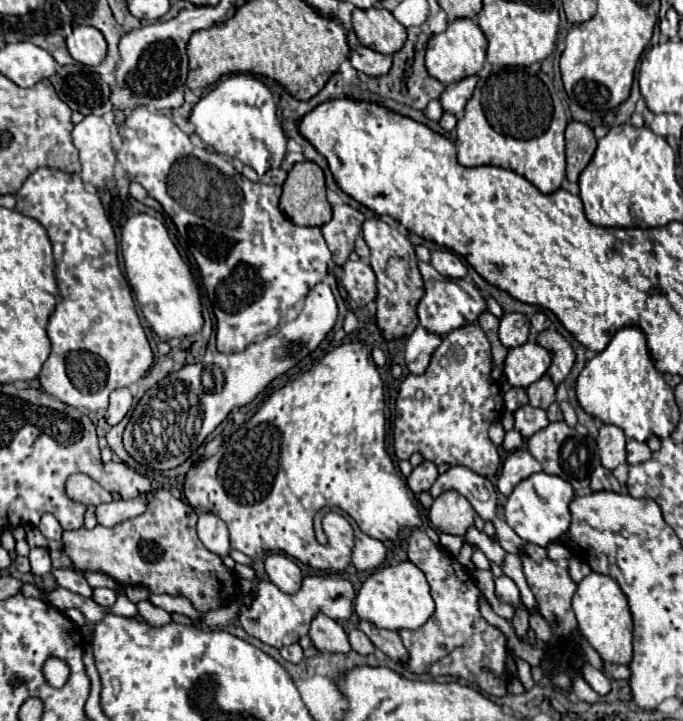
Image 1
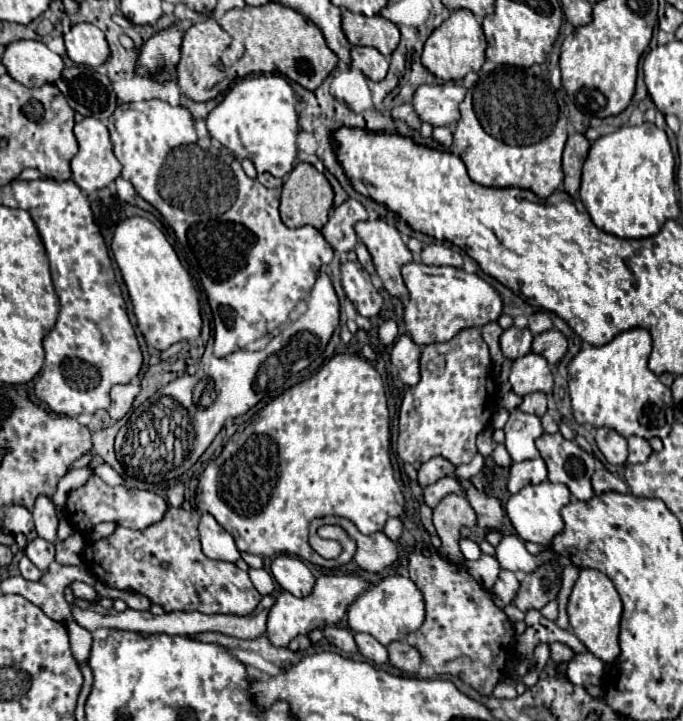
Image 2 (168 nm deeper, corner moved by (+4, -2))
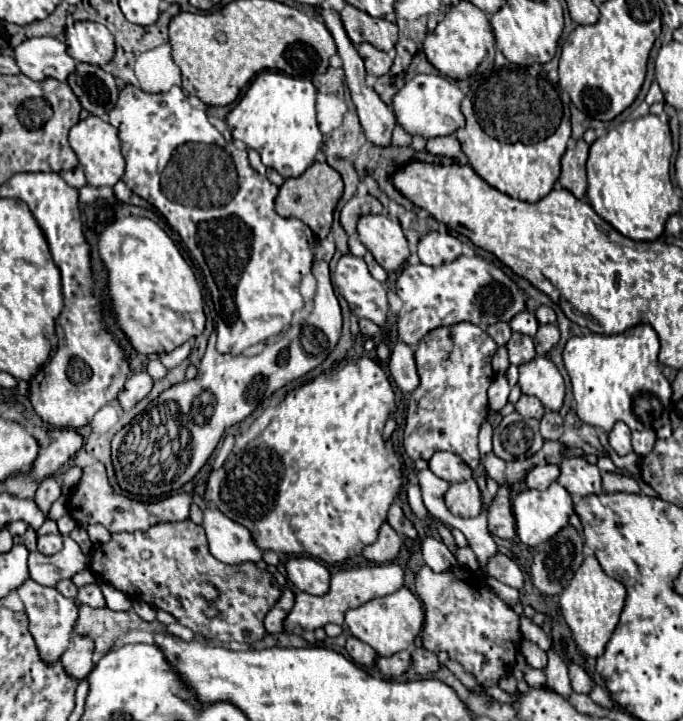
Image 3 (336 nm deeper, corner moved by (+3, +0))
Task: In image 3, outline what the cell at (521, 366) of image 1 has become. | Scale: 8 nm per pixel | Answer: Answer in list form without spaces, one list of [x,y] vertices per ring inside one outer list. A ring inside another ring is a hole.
[[[536,356],[532,362],[522,364],[518,384],[522,388],[522,394],[536,396],[548,410],[556,412],[564,404],[564,378],[554,362],[546,356]]]

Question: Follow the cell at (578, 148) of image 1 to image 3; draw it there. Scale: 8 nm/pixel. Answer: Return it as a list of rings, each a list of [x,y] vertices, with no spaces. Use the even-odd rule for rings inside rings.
[[[578,140],[562,156],[562,174],[558,178],[562,188],[570,190],[580,200],[586,196],[586,188],[588,188],[586,158],[588,158],[588,144],[584,140]]]

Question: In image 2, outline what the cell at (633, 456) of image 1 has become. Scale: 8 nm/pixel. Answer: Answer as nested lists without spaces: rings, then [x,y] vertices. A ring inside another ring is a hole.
[[[631,436],[629,440],[629,464],[639,464],[639,462],[647,462],[647,458],[651,456],[651,446],[647,440]]]

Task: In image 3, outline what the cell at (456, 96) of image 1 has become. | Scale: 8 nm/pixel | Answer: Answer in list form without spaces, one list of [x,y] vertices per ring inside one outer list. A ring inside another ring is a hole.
[[[416,74],[394,94],[392,108],[396,114],[396,122],[408,134],[430,140],[436,136],[450,136],[464,126],[464,116],[460,112],[462,98],[462,90],[448,77],[444,78],[438,74]]]

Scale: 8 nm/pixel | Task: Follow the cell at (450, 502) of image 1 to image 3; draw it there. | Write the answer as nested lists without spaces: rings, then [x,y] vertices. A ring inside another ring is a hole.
[[[470,478],[464,482],[450,484],[446,492],[446,506],[454,516],[462,516],[462,518],[478,516],[482,510],[482,502],[476,480]]]

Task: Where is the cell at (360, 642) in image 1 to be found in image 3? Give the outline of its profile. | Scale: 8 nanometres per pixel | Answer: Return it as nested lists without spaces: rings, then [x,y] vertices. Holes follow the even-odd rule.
[[[404,650],[404,652],[398,652],[398,654],[390,656],[390,658],[378,656],[376,658],[376,666],[378,666],[378,670],[384,676],[398,678],[398,676],[402,676],[412,666],[412,654],[410,654],[410,650]]]

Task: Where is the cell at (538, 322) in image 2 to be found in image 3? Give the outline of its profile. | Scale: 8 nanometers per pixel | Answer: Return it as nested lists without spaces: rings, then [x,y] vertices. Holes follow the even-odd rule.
[[[540,306],[536,310],[536,318],[540,324],[556,324],[556,312],[550,306]]]

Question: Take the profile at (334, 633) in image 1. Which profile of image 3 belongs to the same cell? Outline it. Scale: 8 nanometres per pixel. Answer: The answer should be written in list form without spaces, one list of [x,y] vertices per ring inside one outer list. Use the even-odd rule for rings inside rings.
[[[350,636],[348,642],[346,642],[346,650],[348,650],[348,654],[352,656],[352,660],[354,660],[356,664],[360,664],[360,666],[364,666],[364,668],[368,668],[368,670],[374,668],[376,652],[372,650],[372,646],[366,646],[366,644],[360,642],[358,638]]]

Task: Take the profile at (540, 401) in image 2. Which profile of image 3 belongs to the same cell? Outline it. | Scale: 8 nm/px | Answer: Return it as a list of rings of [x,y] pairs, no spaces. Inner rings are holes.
[[[522,394],[520,400],[516,402],[516,412],[522,414],[524,418],[538,418],[540,420],[544,414],[544,406],[542,406],[542,402],[538,402],[538,398]]]

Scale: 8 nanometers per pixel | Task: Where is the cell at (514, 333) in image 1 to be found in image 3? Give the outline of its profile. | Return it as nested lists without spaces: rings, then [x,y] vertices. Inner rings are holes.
[[[518,332],[512,334],[512,338],[506,344],[506,348],[508,348],[508,354],[510,354],[510,364],[516,364],[516,366],[526,364],[536,356],[532,338],[524,336],[524,334],[518,334]]]

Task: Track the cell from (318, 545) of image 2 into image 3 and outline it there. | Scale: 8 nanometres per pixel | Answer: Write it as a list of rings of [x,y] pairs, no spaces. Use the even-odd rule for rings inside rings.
[[[384,522],[382,528],[380,528],[378,540],[364,548],[364,556],[372,562],[384,564],[384,562],[392,562],[398,556],[400,548],[402,548],[400,534],[388,522]]]

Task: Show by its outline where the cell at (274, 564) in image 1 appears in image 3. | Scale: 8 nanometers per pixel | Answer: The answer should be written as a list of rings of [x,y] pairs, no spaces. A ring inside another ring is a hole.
[[[290,558],[286,562],[286,578],[308,594],[322,596],[330,590],[330,572],[314,558]]]

